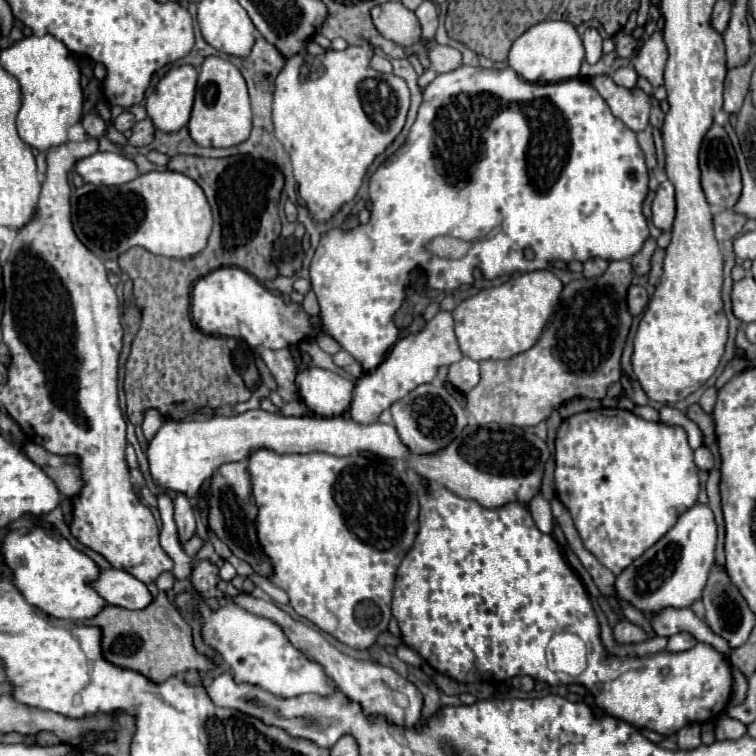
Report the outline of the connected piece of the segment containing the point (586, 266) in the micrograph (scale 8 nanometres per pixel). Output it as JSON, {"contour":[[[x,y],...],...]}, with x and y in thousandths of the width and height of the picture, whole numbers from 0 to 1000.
{"contour":[[[792,340],[779,343],[779,345],[771,348],[771,364],[774,364],[774,366],[792,366],[792,364],[800,361],[803,351],[806,351],[806,348],[803,348],[800,343],[792,343]]]}

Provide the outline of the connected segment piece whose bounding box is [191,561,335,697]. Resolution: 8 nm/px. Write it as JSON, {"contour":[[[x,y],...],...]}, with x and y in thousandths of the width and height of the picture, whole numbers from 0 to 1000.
{"contour":[[[266,742],[253,761],[253,771],[258,782],[266,784],[266,790],[287,790],[292,798],[292,806],[279,808],[269,795],[263,798],[263,811],[269,819],[269,845],[284,861],[306,880],[306,890],[311,893],[311,901],[324,901],[348,909],[351,914],[369,919],[369,922],[390,922],[398,917],[422,917],[435,919],[443,914],[440,901],[427,890],[427,882],[409,874],[403,866],[398,866],[374,840],[372,829],[366,824],[358,824],[356,819],[332,813],[321,808],[319,803],[300,795],[300,790],[287,779],[290,769],[290,753],[274,742]]]}

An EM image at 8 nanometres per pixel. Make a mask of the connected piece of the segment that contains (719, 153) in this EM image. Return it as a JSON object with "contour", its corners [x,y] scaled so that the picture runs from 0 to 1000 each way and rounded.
{"contour":[[[943,163],[935,179],[930,181],[927,200],[925,200],[925,221],[927,221],[927,247],[933,253],[935,269],[956,274],[956,276],[970,276],[980,261],[980,229],[978,229],[967,184],[959,176],[959,171],[948,163]]]}

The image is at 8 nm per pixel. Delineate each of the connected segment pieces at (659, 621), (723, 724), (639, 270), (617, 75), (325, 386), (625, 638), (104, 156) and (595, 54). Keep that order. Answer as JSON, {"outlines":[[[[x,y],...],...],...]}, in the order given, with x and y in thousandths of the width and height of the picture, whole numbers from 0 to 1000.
{"outlines":[[[[877,806],[866,816],[856,816],[872,843],[888,843],[901,835],[911,835],[922,848],[930,848],[940,853],[946,861],[956,864],[956,869],[967,872],[967,856],[964,851],[940,835],[940,829],[925,819],[914,806]]],[[[959,940],[948,948],[948,964],[946,964],[948,978],[978,978],[985,970],[988,970],[988,962],[980,954],[964,948]]],[[[858,313],[851,324],[851,329],[835,340],[835,351],[837,351],[837,358],[843,364],[856,364],[858,361],[858,345],[861,345],[861,337],[864,332],[869,329],[869,319],[864,313]]],[[[827,86],[827,89],[819,89],[819,91],[808,99],[808,104],[811,104],[816,112],[821,112],[821,115],[835,118],[835,115],[840,115],[840,110],[843,110],[843,94],[840,94],[837,86]]],[[[406,488],[393,496],[396,522],[403,536],[425,552],[454,549],[462,541],[467,507],[459,507],[440,491]]],[[[821,819],[821,821],[813,827],[811,843],[813,843],[816,851],[824,851],[824,853],[832,853],[832,851],[848,851],[848,848],[856,845],[853,837],[851,837],[851,832],[843,829],[843,827],[837,827],[837,824],[832,824],[829,819]]],[[[136,202],[102,213],[99,226],[115,239],[126,245],[163,245],[181,237],[187,229],[181,216],[160,202]]],[[[776,38],[771,44],[771,62],[774,62],[774,81],[776,83],[790,83],[795,78],[795,46],[790,38]]]]}

